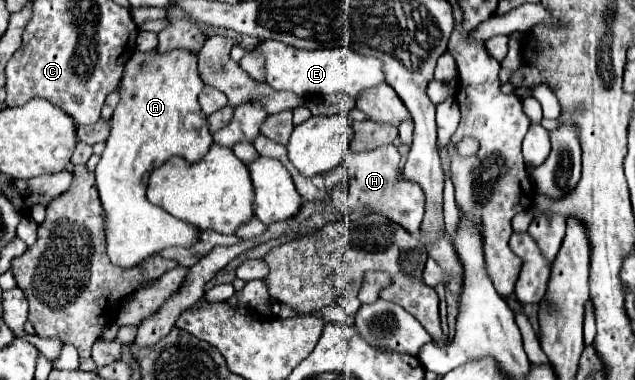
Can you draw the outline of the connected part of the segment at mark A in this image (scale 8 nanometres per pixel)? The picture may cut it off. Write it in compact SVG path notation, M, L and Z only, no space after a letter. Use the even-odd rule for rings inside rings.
M136 51L124 67L122 81L116 89L120 93L120 103L112 115L112 129L106 141L106 149L96 165L96 185L106 219L106 253L116 267L136 267L148 257L158 255L166 247L192 247L200 243L200 229L152 205L144 193L144 179L148 179L152 171L162 167L166 161L170 161L172 157L182 157L188 163L198 163L212 145L212 135L206 125L206 113L202 113L198 103L198 95L204 89L204 85L196 69L196 61L196 55L186 51L174 51L166 55L160 55L156 51ZM144 63L150 63L150 69L140 69Z

